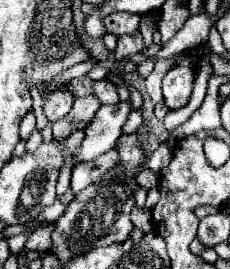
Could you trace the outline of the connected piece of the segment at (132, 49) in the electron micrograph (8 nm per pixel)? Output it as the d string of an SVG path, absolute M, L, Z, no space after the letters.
M136 31L132 35L120 35L118 37L118 47L116 47L116 59L124 59L128 55L136 55L136 53L142 53L144 49L144 41L142 41L142 33Z

